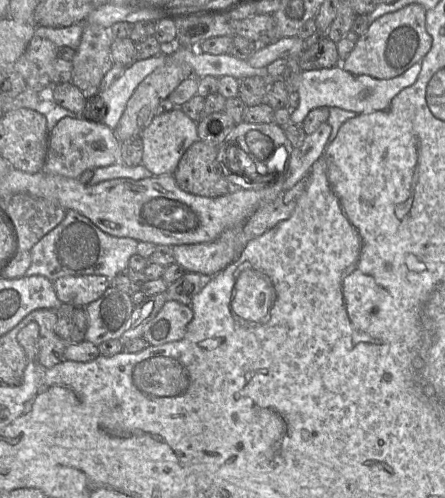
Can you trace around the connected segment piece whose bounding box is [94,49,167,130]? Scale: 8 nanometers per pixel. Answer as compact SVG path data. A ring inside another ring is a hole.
M167 50L144 59L136 59L123 74L105 90L95 91L106 105L103 122L114 130L126 108L126 104L140 82L167 61Z

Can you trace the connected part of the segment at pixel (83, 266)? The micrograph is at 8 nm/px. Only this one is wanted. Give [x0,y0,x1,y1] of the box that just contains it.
[26,210,138,281]

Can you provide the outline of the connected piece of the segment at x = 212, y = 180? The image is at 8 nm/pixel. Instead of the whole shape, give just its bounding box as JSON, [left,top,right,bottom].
[173,140,234,197]

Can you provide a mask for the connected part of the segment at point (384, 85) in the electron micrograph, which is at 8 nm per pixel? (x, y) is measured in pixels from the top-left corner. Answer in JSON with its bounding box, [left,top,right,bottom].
[290,62,421,124]

